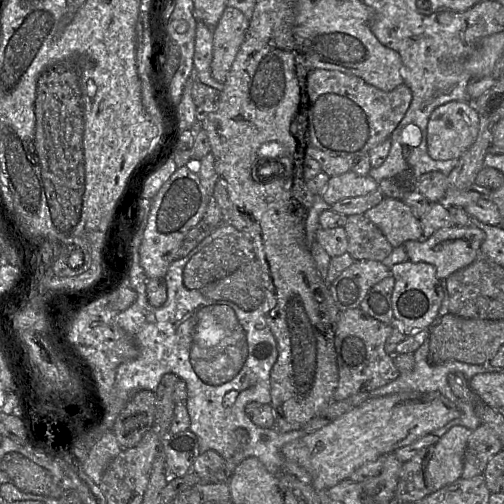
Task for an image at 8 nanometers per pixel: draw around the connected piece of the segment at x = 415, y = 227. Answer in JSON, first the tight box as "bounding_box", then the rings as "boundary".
{"bounding_box":[364,198,423,248],"boundary":[[[384,198],[364,215],[381,230],[393,248],[423,237],[420,219],[401,200]]]}

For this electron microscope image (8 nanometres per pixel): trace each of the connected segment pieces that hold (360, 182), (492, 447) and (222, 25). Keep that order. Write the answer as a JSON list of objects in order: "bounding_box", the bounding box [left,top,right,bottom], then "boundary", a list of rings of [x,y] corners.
[{"bounding_box":[322,171,378,206],"boundary":[[[352,171],[329,179],[322,193],[322,199],[329,206],[336,202],[352,197],[364,196],[378,189],[374,179],[367,176],[358,176]]]},{"bounding_box":[461,424,503,479],"boundary":[[[480,424],[468,438],[461,477],[471,479],[483,474],[489,460],[503,449],[496,432]]]},{"bounding_box":[211,7,249,83],"boundary":[[[226,7],[213,29],[211,75],[224,83],[231,65],[245,40],[249,20],[234,7]]]}]

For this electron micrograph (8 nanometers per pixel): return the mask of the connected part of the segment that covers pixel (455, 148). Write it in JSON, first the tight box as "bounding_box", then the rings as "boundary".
{"bounding_box":[427,101,479,160],"boundary":[[[451,101],[437,107],[427,126],[427,152],[433,160],[459,159],[474,143],[479,114],[469,102]]]}

